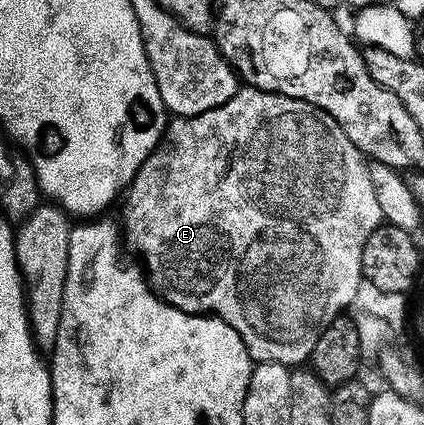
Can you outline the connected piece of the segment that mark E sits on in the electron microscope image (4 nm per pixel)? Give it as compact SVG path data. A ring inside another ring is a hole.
M243 86L224 105L208 109L199 115L174 117L166 124L166 131L157 149L140 165L134 180L125 192L126 204L122 207L120 231L124 243L139 255L144 268L146 282L158 298L176 309L190 315L212 315L222 319L236 333L248 349L254 363L285 363L302 365L309 360L320 333L332 325L336 316L347 310L346 306L358 295L358 286L363 286L362 254L364 241L383 222L380 204L376 201L376 189L372 189L372 177L368 177L367 160L348 141L348 133L324 109L308 101L277 95L271 91L260 91L256 87Z

